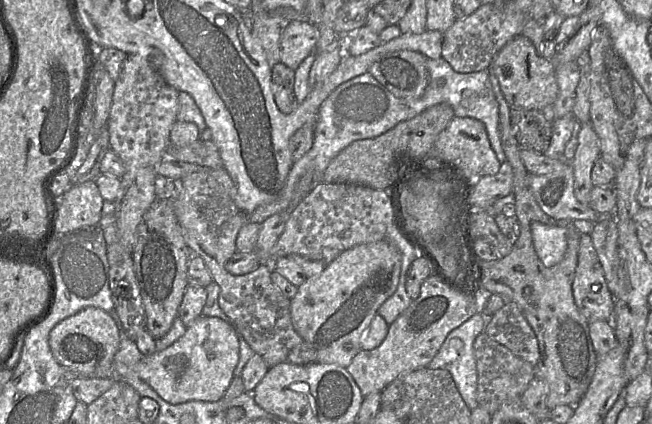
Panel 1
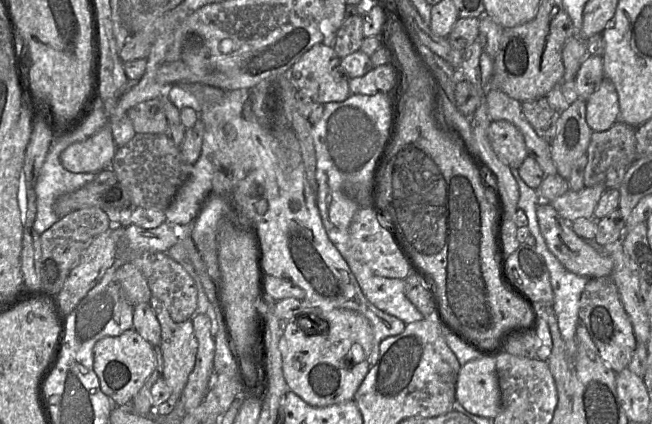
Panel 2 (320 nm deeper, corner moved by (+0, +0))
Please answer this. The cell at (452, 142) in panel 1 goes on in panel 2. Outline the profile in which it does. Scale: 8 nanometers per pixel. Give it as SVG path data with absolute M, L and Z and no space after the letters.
M492 121L488 138L495 153L510 168L518 169L528 156L523 134L511 122Z

